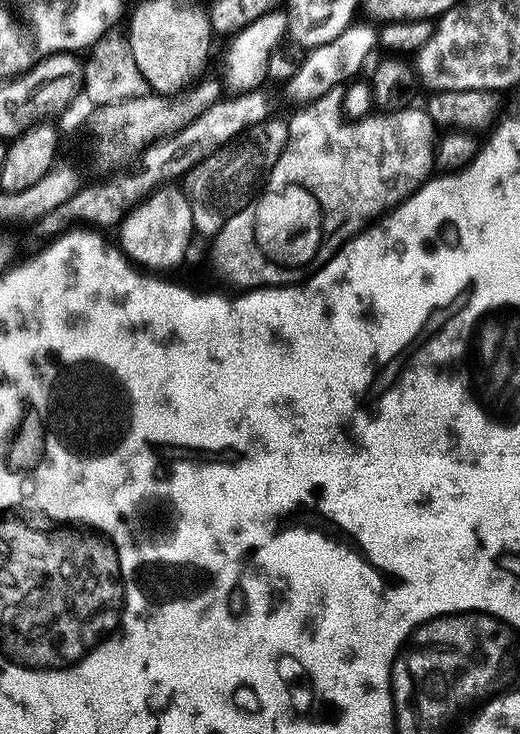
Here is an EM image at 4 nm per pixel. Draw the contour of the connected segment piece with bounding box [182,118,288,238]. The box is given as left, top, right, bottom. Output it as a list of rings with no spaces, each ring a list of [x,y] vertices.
[[[269,118],[234,137],[226,146],[214,150],[210,158],[198,162],[198,166],[183,177],[182,191],[188,198],[190,214],[194,216],[194,229],[199,235],[201,232],[207,238],[215,238],[228,219],[259,193],[287,141],[287,123],[283,119]]]

